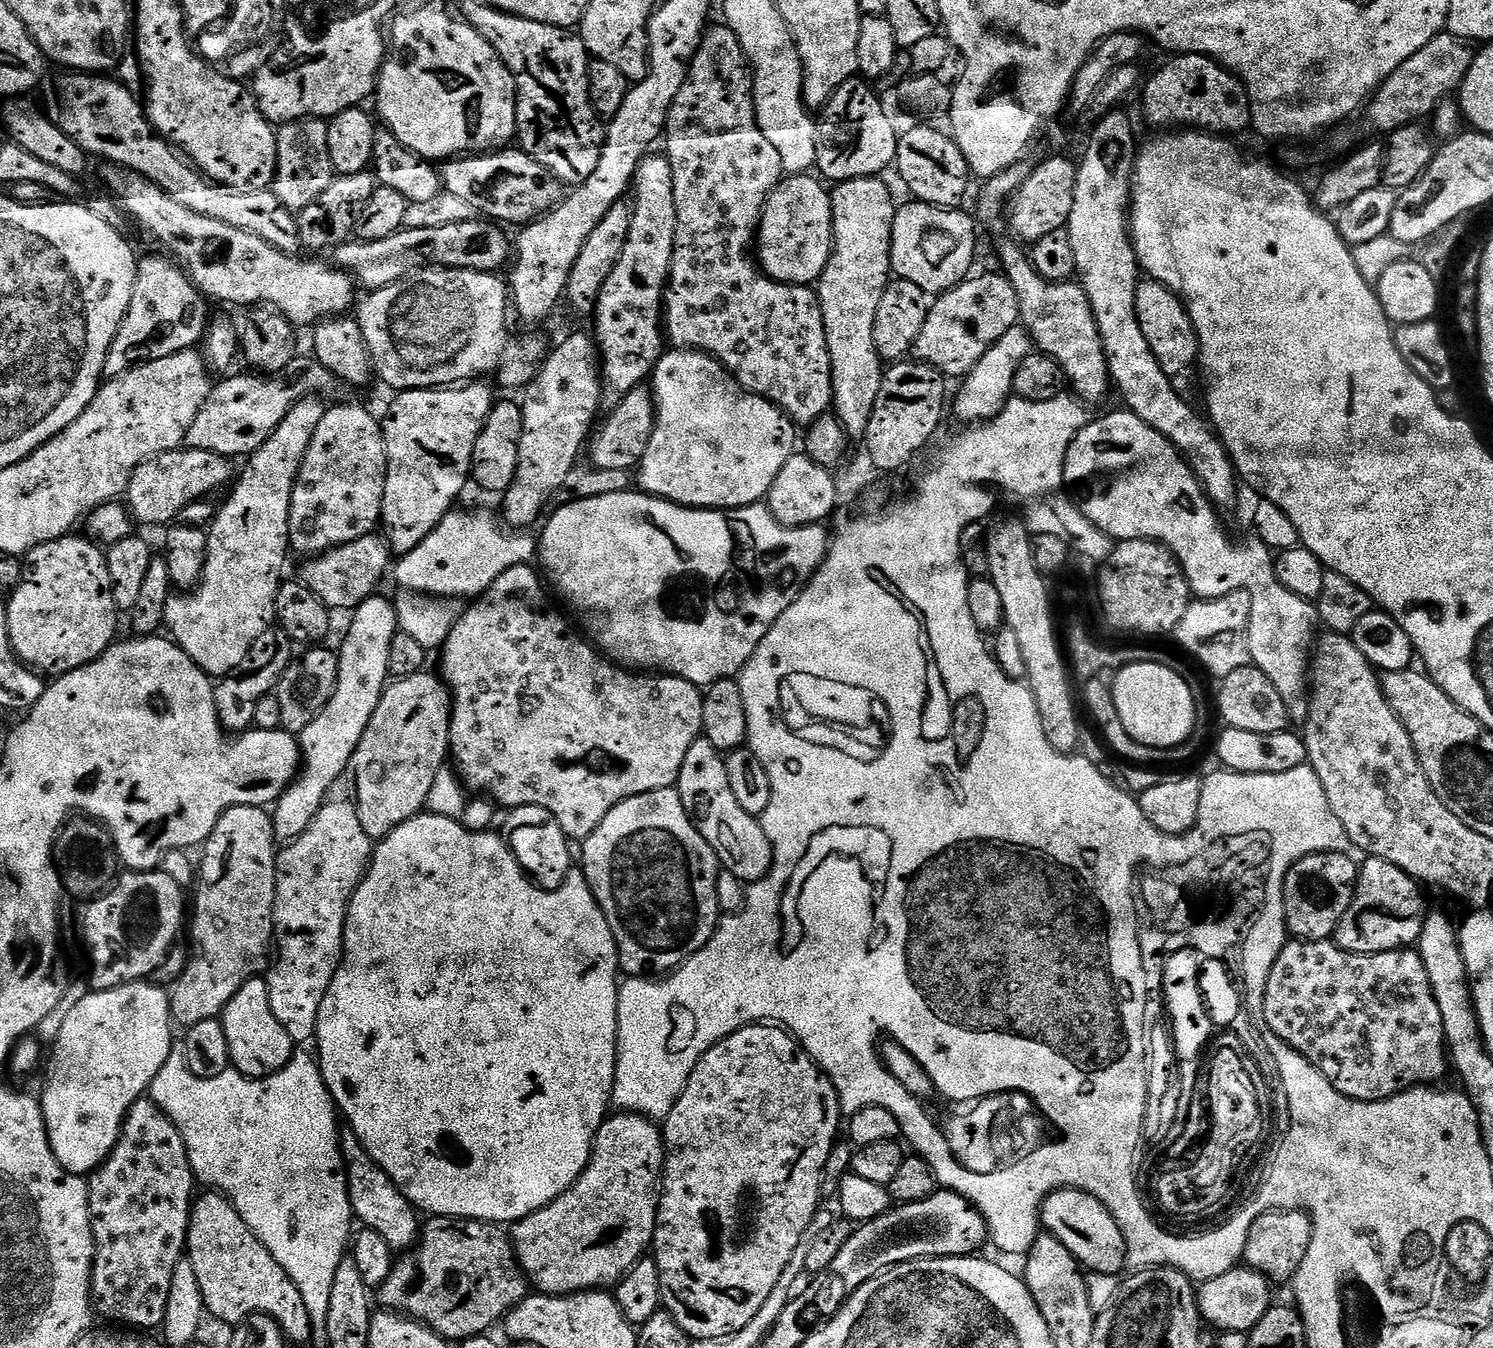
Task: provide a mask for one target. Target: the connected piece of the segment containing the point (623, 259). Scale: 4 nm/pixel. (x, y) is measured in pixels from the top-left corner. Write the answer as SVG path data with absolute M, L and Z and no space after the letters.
M656 155L645 156L632 179L630 196L636 201L630 204L630 230L618 254L618 262L614 270L610 270L610 278L606 278L598 294L594 309L594 343L602 365L602 400L608 406L614 406L627 392L641 387L666 351L662 317L664 289L672 273L676 207L670 162L667 155Z

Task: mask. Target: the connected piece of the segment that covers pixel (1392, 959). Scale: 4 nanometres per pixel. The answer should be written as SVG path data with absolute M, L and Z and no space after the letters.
M1289 939L1282 952L1278 954L1278 962L1274 962L1274 970L1270 970L1270 978L1266 982L1264 1017L1268 1028L1275 1036L1286 1042L1286 1046L1302 1054L1302 1058L1310 1061L1328 1079L1330 1086L1334 1086L1337 1094L1348 1096L1351 1100L1385 1100L1398 1095L1399 1092L1406 1092L1409 1088L1436 1086L1441 1083L1439 1080L1450 1072L1450 1057L1444 1038L1442 1013L1438 1010L1438 1002L1434 1002L1434 990L1430 990L1430 977L1426 975L1426 966L1422 966L1422 958L1415 947L1358 954L1342 950L1332 940Z

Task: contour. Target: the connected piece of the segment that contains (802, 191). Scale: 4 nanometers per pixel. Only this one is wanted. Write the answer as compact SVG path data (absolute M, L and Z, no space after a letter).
M788 174L768 195L758 225L758 264L765 276L782 284L801 286L812 286L819 281L832 253L832 197L823 186L815 175Z

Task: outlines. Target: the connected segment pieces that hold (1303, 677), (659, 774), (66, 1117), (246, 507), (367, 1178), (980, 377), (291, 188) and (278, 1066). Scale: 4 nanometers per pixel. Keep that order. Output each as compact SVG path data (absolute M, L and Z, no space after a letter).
M1119 410L1120 412L1112 412L1109 416L1104 416L1101 420L1093 419L1091 422L1076 433L1076 437L1072 439L1072 445L1068 447L1066 454L1066 462L1064 463L1064 487L1070 493L1073 500L1076 502L1076 507L1088 521L1094 526L1098 526L1106 533L1107 536L1112 537L1113 541L1119 542L1121 540L1157 540L1159 544L1163 544L1165 548L1169 548L1176 556L1176 561L1182 566L1182 570L1186 574L1188 584L1192 588L1193 597L1202 600L1213 600L1214 598L1222 598L1231 592L1249 592L1252 595L1252 610L1257 621L1265 620L1272 628L1280 628L1284 623L1292 624L1288 628L1288 632L1292 636L1260 636L1255 637L1254 648L1252 654L1252 664L1255 667L1262 669L1266 674L1266 678L1270 678L1270 682L1274 682L1274 687L1277 688L1278 694L1282 694L1282 702L1288 711L1288 719L1293 725L1303 725L1305 718L1308 716L1308 702L1306 699L1306 681L1310 676L1310 657L1314 647L1313 637L1300 636L1304 632L1304 619L1307 618L1308 612L1310 616L1309 601L1298 598L1294 594L1290 594L1290 590L1286 590L1286 586L1282 586L1282 582L1278 582L1278 574L1276 573L1276 562L1272 549L1267 548L1261 540L1249 538L1249 540L1231 540L1230 537L1224 533L1224 528L1220 525L1221 513L1218 511L1215 504L1208 499L1207 494L1204 493L1203 486L1200 485L1200 480L1194 473L1192 467L1188 465L1187 460L1180 455L1180 452L1167 440L1162 434L1158 434L1158 430L1154 430L1150 426L1146 426L1146 422L1142 422L1142 418L1138 418L1134 413L1127 410Z
M531 563L519 564L518 566L510 566L510 570L506 570L506 574L502 574L497 580L495 580L488 589L485 590L482 595L477 596L475 600L471 601L467 605L468 608L457 615L452 628L448 632L448 637L444 643L440 656L440 669L438 669L438 675L441 680L444 681L449 693L450 693L450 707L452 710L452 721L450 722L450 738L448 739L448 746L450 749L451 759L456 759L454 763L455 771L458 773L460 780L463 783L465 789L471 790L473 793L482 794L478 792L485 792L483 794L489 801L495 802L501 809L511 810L518 807L525 806L538 806L545 807L546 810L553 813L558 826L565 837L569 841L576 840L576 842L584 841L588 835L602 822L602 818L606 818L606 814L610 814L610 810L614 810L614 806L618 806L624 800L629 800L631 796L637 796L638 794L646 794L647 792L653 792L659 788L673 787L680 779L680 771L682 770L682 762L686 758L686 750L690 750L690 746L693 742L703 733L704 723L702 722L702 706L704 705L704 693L697 685L686 682L681 676L669 676L667 674L633 674L631 671L625 670L623 667L617 666L613 661L607 658L601 658L598 655L597 649L593 647L591 643L579 631L572 632L570 625L564 621L564 616L560 612L555 612L554 609L548 605L548 596L544 593L546 589L545 581L542 579L541 573L537 571L535 567L532 569Z
M147 979L120 984L105 992L89 991L67 1015L58 1038L50 1044L52 1061L48 1064L44 1093L39 1093L38 1099L54 1158L70 1174L87 1178L108 1161L130 1106L151 1089L158 1070L162 1070L166 1058L173 1052L174 1021L168 998L165 989Z
M319 395L300 399L290 414L278 422L274 434L270 434L270 438L266 438L266 442L262 442L262 446L247 457L248 469L241 476L239 473L234 487L227 493L228 501L219 505L207 529L208 553L200 583L191 594L172 594L166 602L163 627L166 632L168 630L167 635L209 678L233 675L251 657L258 638L262 638L262 634L266 634L276 620L276 599L282 583L280 571L290 557L290 502L306 450L310 450L314 430L318 430L318 422L322 422L326 411L326 404L320 400L323 399Z
M345 1127L340 1133L340 1157L344 1159L344 1173L348 1179L353 1217L363 1227L374 1230L374 1234L382 1237L393 1253L404 1254L415 1248L422 1227L418 1209L408 1201L406 1194L402 1194L402 1190L392 1181L390 1174L386 1174L386 1170L382 1170L382 1166L378 1166L378 1162L370 1158L370 1154L364 1149L358 1134L354 1134L352 1128Z
M1017 326L1006 330L1006 334L998 338L998 342L994 342L994 346L990 346L990 350L982 354L982 358L973 366L971 372L963 377L961 384L964 385L956 396L957 418L968 420L964 422L983 422L994 419L1012 396L1014 370L1018 370L1022 358L1026 358L1033 350L1032 337L1024 331L1023 327Z
M309 118L291 120L276 128L276 177L272 180L270 191L276 195L282 206L297 214L314 204L315 200L334 177L330 150L328 149L328 120Z
M253 978L230 998L222 1013L222 1023L226 1032L226 1042L230 1042L231 1067L244 1076L259 1078L282 1070L292 1060L294 1045L290 1034L286 1034L282 1022L274 1018L270 1010L268 982L264 978Z

